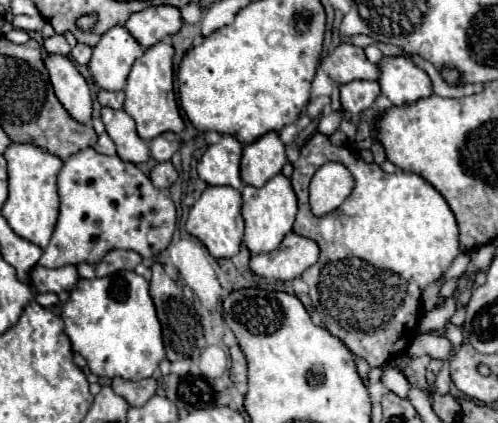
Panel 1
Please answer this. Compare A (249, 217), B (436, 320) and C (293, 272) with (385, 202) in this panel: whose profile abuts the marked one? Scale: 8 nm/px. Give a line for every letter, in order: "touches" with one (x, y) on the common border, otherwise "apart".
A: touches (294, 192)
B: touches (418, 321)
C: touches (315, 243)

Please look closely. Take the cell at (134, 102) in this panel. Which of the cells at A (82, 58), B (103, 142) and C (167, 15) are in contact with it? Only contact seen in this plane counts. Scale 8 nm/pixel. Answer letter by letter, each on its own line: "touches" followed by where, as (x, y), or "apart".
A: apart
B: apart
C: touches (155, 43)

